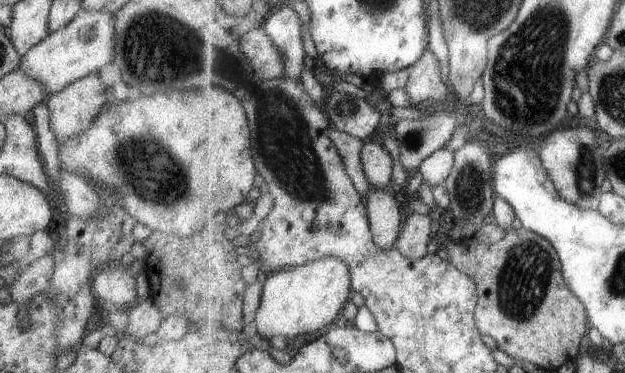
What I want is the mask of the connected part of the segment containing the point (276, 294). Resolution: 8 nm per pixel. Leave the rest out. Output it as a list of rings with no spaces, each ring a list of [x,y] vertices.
[[[324,256],[317,262],[270,272],[265,283],[255,320],[258,332],[269,340],[278,336],[287,340],[297,338],[331,326],[355,292],[351,266],[337,256]]]

